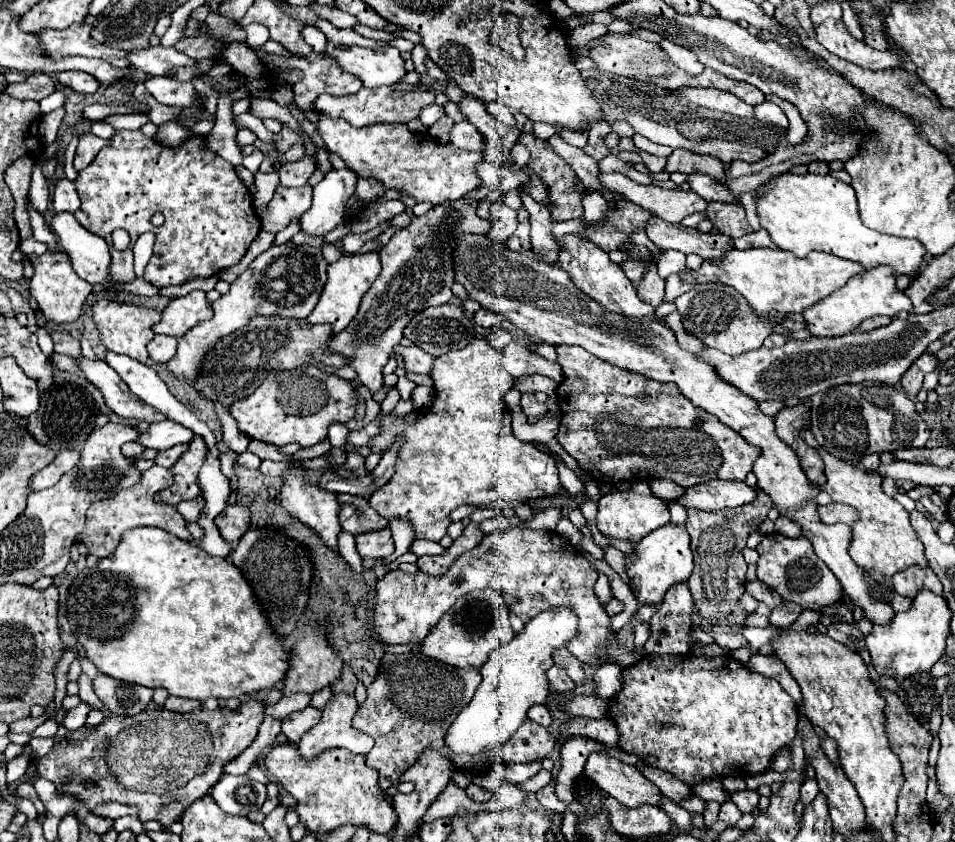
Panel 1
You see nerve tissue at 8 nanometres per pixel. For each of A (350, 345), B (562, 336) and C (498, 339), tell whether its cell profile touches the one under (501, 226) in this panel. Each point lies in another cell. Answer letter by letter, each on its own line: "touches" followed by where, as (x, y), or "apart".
A: touches (490, 226)
B: touches (495, 239)
C: apart

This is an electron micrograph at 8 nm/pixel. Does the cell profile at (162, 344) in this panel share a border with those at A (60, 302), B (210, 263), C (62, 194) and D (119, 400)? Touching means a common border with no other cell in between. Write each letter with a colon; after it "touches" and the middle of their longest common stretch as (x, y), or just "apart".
A: apart
B: apart
C: apart
D: apart

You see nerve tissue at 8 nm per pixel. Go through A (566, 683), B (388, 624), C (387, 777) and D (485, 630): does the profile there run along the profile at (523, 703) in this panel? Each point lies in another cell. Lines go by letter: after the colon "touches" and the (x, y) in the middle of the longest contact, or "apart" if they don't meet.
A: touches (548, 678)
B: touches (565, 606)
C: touches (460, 711)
D: touches (496, 648)

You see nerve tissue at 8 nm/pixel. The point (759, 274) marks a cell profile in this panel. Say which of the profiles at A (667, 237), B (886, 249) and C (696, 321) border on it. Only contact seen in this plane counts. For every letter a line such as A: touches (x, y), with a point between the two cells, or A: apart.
A: touches (718, 256)
B: touches (821, 251)
C: touches (734, 289)

